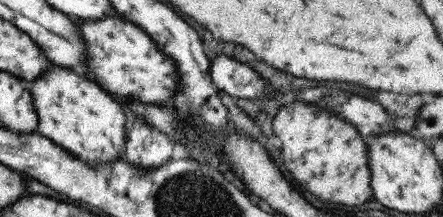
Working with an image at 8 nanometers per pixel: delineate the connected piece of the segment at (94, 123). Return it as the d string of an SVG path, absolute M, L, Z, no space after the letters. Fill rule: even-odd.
M57 65L27 84L37 113L37 133L53 141L67 153L89 165L123 159L125 128L128 118L120 103L99 85L73 70Z

